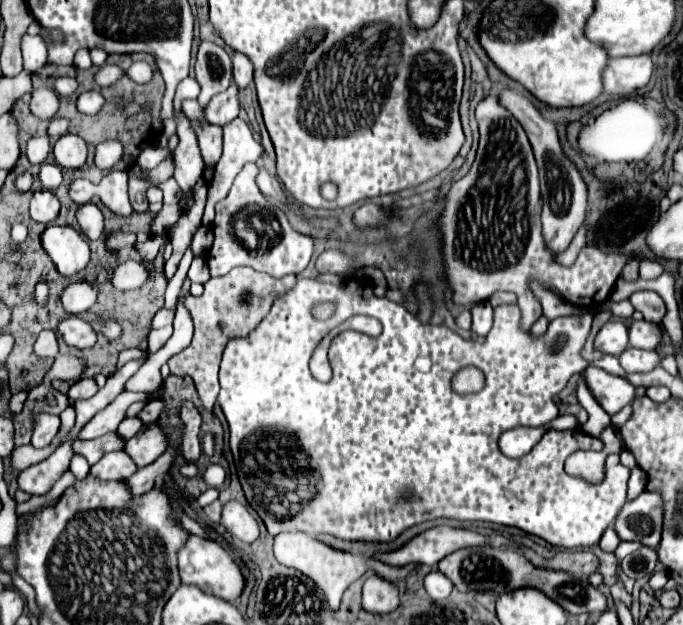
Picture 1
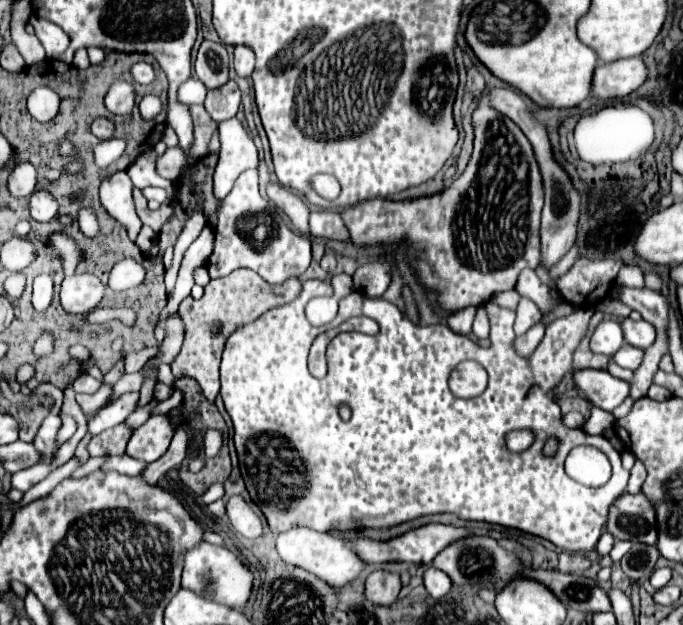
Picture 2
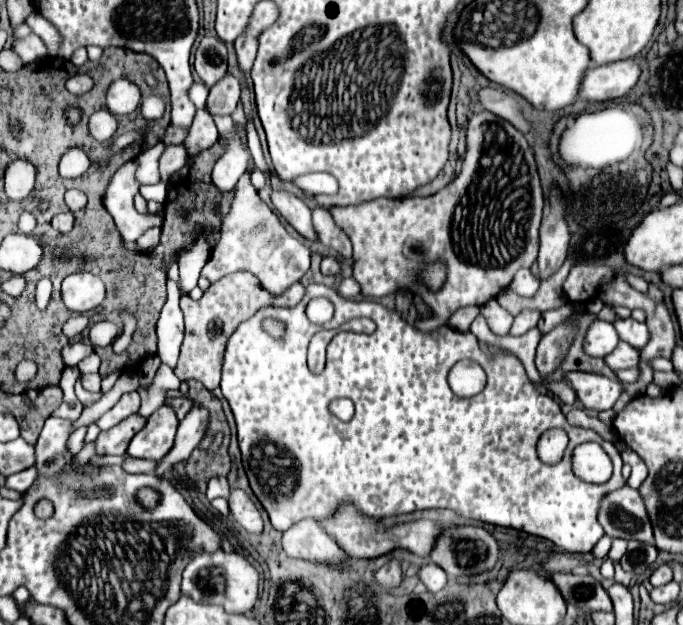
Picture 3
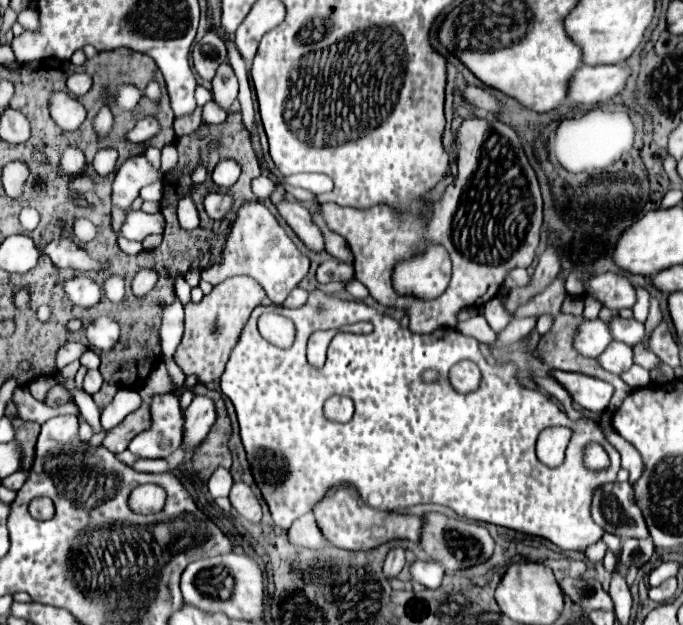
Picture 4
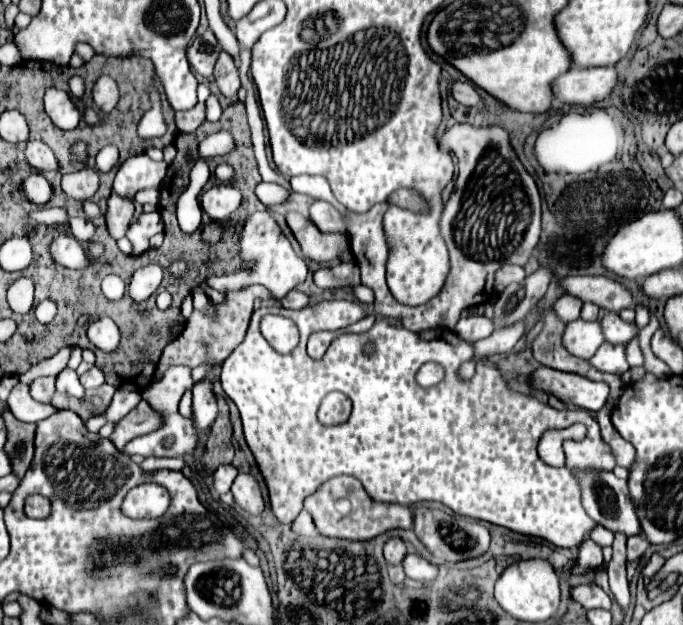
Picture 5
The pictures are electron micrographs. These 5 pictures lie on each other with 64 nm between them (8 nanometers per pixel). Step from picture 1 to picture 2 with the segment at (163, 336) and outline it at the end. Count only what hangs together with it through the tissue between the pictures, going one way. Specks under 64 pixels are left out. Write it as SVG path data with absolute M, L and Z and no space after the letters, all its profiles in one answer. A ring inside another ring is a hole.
M156 328L156 344L154 346L146 347L140 352L132 352L126 356L126 372L140 372L142 366L158 354L160 340L162 340L162 330ZM102 384L102 388L94 394L76 394L76 400L82 406L84 414L88 414L88 412L94 412L96 408L100 408L110 398L110 394L112 394L112 388Z

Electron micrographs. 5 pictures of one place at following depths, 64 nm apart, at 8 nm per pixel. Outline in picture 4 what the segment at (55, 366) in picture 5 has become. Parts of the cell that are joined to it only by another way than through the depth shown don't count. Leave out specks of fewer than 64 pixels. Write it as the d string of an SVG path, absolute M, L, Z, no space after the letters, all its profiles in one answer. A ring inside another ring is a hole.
M68 342L68 344L64 344L60 350L58 350L58 354L56 354L56 372L60 372L66 364L70 364L72 360L78 360L84 352L86 352L88 348L84 346L84 344L80 344L80 342Z

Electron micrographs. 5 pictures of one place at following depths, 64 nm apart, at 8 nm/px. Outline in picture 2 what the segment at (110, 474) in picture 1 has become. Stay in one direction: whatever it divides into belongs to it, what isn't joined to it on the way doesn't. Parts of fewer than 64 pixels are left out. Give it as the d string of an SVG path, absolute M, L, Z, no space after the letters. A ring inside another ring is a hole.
M124 454L124 456L112 456L110 462L106 462L102 468L112 468L112 470L126 474L126 476L140 476L142 470L146 468L146 462L130 458L128 454Z

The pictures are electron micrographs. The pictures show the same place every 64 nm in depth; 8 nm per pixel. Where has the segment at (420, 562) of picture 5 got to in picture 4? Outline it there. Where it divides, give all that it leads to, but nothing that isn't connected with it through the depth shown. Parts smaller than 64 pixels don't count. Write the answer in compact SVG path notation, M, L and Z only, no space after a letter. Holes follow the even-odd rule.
M414 560L410 564L410 574L414 582L420 582L426 588L438 588L444 578L444 568L436 562L422 562Z

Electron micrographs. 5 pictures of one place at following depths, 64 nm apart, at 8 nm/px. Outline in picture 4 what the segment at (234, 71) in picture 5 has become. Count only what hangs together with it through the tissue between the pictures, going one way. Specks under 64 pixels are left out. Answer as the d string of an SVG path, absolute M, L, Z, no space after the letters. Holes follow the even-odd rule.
M228 62L220 64L220 68L216 70L216 76L212 80L212 94L214 94L216 104L224 110L230 110L232 102L236 100L238 80L236 80L236 74Z

